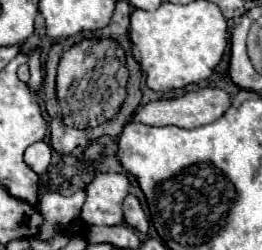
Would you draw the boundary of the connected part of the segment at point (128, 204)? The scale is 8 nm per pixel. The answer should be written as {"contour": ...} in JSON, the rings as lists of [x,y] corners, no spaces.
{"contour":[[[127,194],[123,200],[123,216],[131,228],[135,228],[139,232],[147,232],[147,228],[149,228],[147,216],[145,216],[139,200],[133,194]]]}

